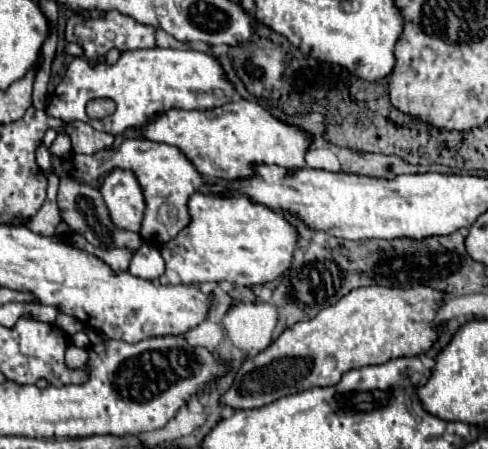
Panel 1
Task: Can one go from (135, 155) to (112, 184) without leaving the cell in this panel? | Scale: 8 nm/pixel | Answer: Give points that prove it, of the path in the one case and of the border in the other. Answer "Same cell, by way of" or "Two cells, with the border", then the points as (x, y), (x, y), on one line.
Two cells, with the border (111, 172), (115, 169), (130, 171), (135, 176), (135, 179), (137, 179), (139, 187), (141, 187), (145, 198), (145, 212), (139, 232)

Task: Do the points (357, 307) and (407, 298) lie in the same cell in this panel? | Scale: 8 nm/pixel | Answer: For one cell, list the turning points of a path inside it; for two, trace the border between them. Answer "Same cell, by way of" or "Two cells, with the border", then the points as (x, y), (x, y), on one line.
Same cell, by way of (362, 308), (396, 294)

